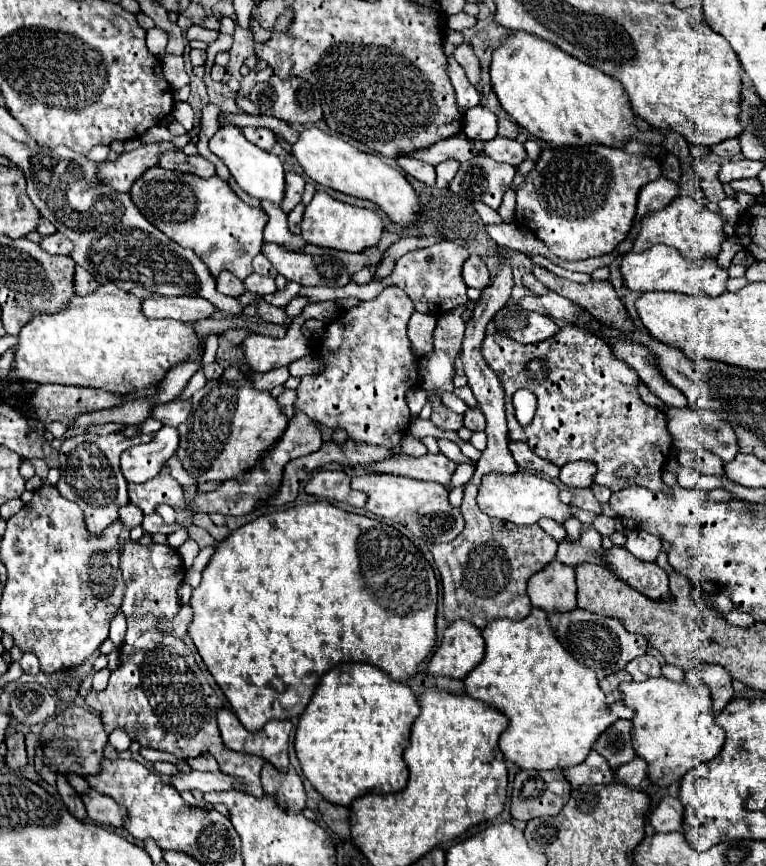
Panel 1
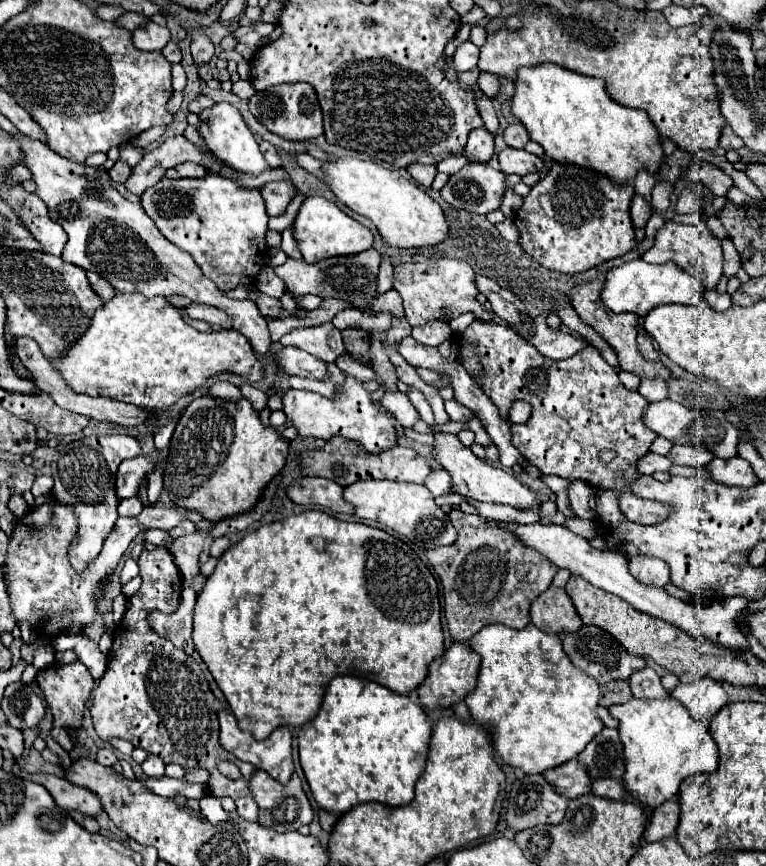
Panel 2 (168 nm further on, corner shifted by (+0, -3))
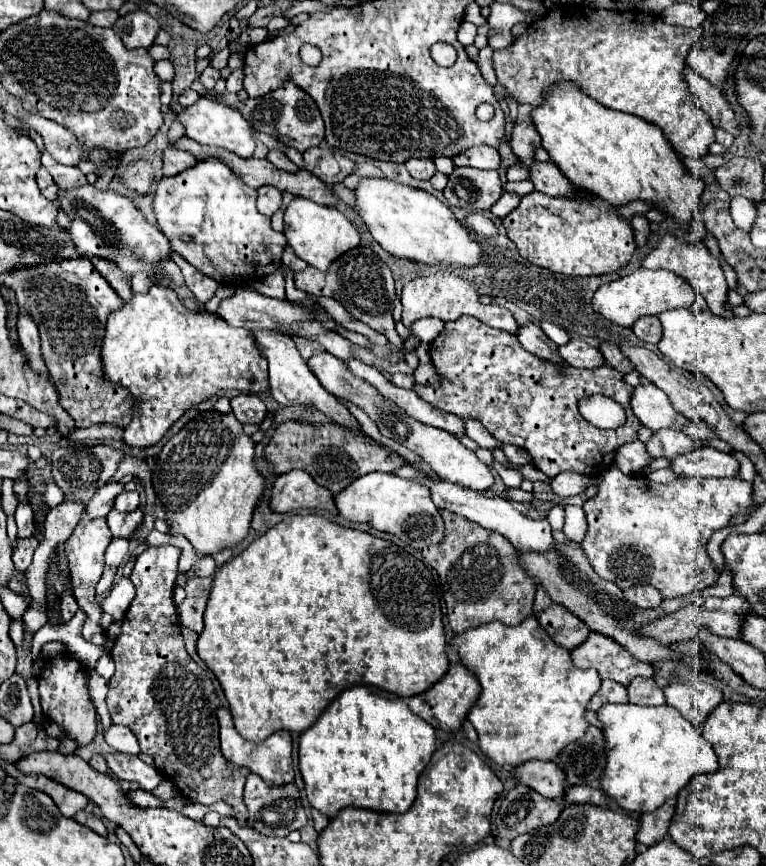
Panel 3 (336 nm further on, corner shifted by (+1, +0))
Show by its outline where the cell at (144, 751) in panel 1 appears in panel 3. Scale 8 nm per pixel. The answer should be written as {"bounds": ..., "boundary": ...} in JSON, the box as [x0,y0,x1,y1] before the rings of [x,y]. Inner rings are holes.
{"bounds":[104,724,140,754],"boundary":[[[112,724],[110,728],[104,730],[104,740],[114,748],[114,750],[120,750],[120,752],[130,752],[130,754],[138,754],[140,747],[134,732],[126,726],[118,726],[118,724]]]}

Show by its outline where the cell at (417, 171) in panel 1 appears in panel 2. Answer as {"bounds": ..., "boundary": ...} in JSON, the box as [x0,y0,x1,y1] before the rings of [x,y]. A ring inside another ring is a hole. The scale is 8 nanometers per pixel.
{"bounds":[407,165,437,187],"boundary":[[[411,165],[411,167],[407,167],[407,171],[423,187],[431,187],[431,183],[433,183],[433,179],[437,175],[435,165]]]}

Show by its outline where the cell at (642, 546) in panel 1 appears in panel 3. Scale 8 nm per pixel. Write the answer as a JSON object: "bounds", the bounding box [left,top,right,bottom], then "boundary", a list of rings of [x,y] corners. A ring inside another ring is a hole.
{"bounds":[626,586,662,608],"boundary":[[[636,586],[634,590],[626,590],[626,600],[638,608],[656,608],[662,602],[660,592],[654,586]]]}

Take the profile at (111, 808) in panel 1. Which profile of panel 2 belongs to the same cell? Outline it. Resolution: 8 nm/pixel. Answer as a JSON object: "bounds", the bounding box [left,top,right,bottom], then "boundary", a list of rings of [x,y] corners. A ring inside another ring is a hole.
{"bounds":[27,775,103,817],"boundary":[[[27,775],[27,779],[43,785],[51,793],[55,803],[65,811],[75,809],[75,811],[81,811],[83,815],[91,815],[91,817],[97,817],[103,811],[101,801],[99,801],[99,797],[95,797],[95,793],[91,793],[89,789],[83,789],[83,787],[77,787],[77,785],[69,783],[67,779],[61,779],[55,775]]]}

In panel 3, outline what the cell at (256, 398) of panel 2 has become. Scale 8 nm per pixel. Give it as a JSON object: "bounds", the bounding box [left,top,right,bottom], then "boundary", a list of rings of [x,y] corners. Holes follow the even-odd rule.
{"bounds":[230,394,266,424],"boundary":[[[238,394],[230,400],[232,414],[242,424],[262,424],[266,416],[266,404],[254,394]]]}

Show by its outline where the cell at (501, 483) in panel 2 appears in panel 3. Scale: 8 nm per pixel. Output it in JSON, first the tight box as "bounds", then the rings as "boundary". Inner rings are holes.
{"bounds":[308,352,494,492],"boundary":[[[316,352],[308,360],[308,366],[316,374],[320,384],[330,394],[334,394],[336,398],[342,398],[342,400],[352,402],[354,406],[362,408],[370,416],[370,420],[378,426],[382,436],[386,436],[386,438],[406,446],[414,454],[418,454],[422,460],[426,460],[430,464],[430,468],[440,478],[444,478],[448,482],[462,484],[462,486],[478,490],[478,492],[482,492],[482,490],[486,490],[488,486],[494,484],[492,470],[486,464],[482,464],[478,460],[478,456],[472,450],[468,450],[456,436],[452,436],[452,434],[448,434],[448,432],[444,432],[440,428],[416,422],[406,412],[400,412],[398,406],[394,406],[394,402],[386,402],[386,398],[382,398],[382,394],[378,390],[374,390],[374,386],[370,386],[370,382],[362,382],[362,378],[354,378],[354,374],[350,374],[350,368],[342,360],[334,358],[330,352]]]}

